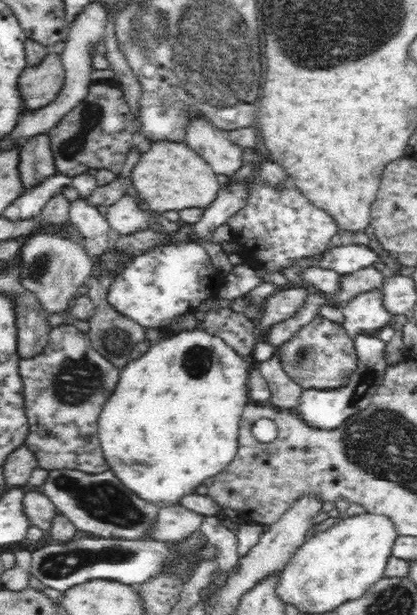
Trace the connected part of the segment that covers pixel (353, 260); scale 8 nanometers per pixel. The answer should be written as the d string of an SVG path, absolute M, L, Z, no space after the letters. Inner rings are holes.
M353 243L325 249L320 254L318 267L323 270L333 270L343 275L371 267L371 264L376 260L378 260L377 255L369 247Z

